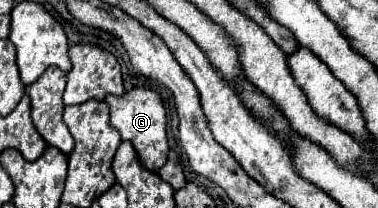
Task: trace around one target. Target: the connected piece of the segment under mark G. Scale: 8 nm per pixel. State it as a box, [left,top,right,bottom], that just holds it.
[105,86,169,172]

